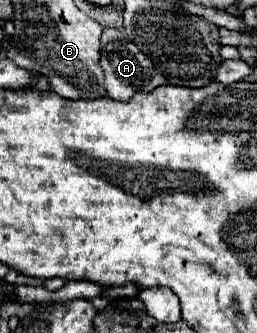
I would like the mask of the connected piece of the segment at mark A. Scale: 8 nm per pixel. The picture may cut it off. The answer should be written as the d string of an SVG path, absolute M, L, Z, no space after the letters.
M104 28L102 32L102 50L100 50L100 64L106 74L106 90L108 96L114 100L130 100L136 92L152 92L154 88L166 84L166 78L152 66L152 60L142 54L128 38L124 32L118 28Z

